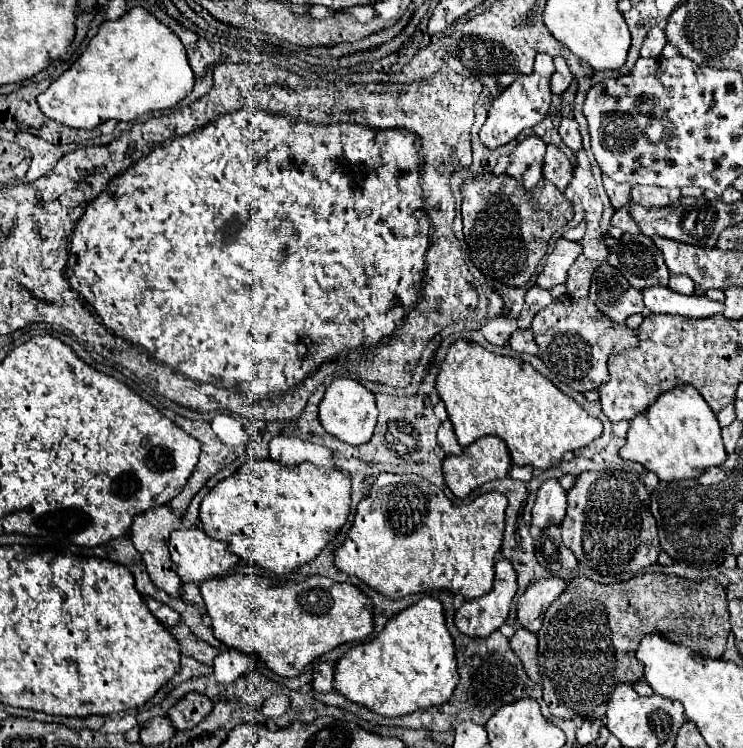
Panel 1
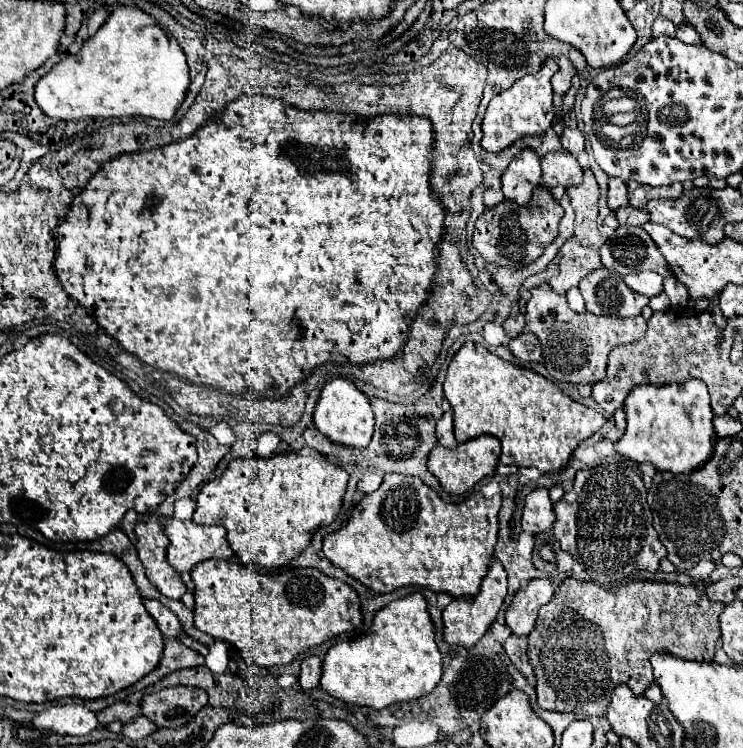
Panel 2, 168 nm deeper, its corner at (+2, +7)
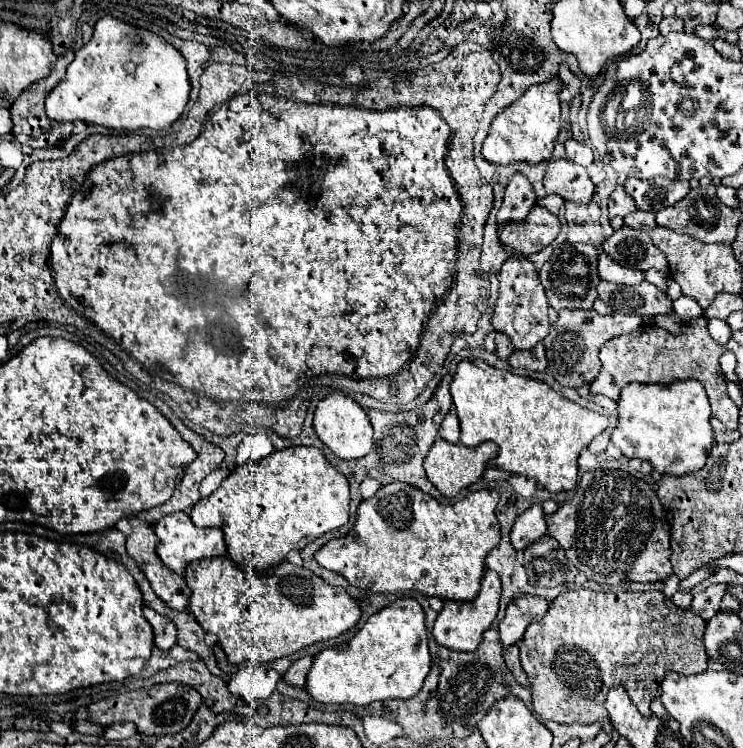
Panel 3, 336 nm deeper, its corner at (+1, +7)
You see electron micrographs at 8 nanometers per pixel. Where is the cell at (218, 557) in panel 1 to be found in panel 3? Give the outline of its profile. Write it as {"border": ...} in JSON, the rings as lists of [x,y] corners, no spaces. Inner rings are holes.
{"border":[[[183,511],[171,513],[167,517],[163,517],[161,521],[157,521],[153,525],[155,535],[159,537],[159,543],[155,547],[157,555],[161,557],[161,561],[175,573],[183,575],[185,573],[185,565],[195,561],[195,559],[205,559],[205,557],[217,557],[227,553],[227,545],[225,545],[225,537],[221,529],[199,529],[193,525],[193,521],[189,519],[189,515],[185,515]]]}

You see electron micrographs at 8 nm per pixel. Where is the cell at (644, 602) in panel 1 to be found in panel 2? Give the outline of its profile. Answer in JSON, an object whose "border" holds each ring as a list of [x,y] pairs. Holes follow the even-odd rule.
{"border":[[[572,577],[564,579],[556,587],[550,603],[540,607],[536,627],[528,635],[528,661],[538,677],[538,705],[548,711],[574,713],[580,719],[602,717],[606,715],[606,707],[616,685],[626,683],[636,695],[642,695],[644,689],[654,683],[652,667],[648,663],[650,653],[674,653],[682,659],[700,663],[712,661],[720,639],[718,619],[722,611],[724,605],[708,601],[708,595],[698,591],[694,585],[684,587],[680,583],[636,579],[620,589],[604,589]]]}

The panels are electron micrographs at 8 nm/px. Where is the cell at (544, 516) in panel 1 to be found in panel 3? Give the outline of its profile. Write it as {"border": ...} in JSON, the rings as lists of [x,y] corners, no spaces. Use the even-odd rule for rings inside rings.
{"border":[[[539,503],[531,505],[521,517],[517,517],[513,529],[511,529],[511,545],[515,551],[523,551],[531,543],[539,541],[543,535],[547,535],[545,515]]]}

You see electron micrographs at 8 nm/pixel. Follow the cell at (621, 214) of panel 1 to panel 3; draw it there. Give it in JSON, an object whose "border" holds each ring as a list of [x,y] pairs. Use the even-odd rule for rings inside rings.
{"border":[[[635,211],[631,215],[625,217],[625,225],[633,227],[633,229],[655,229],[655,213],[643,213],[643,211]]]}

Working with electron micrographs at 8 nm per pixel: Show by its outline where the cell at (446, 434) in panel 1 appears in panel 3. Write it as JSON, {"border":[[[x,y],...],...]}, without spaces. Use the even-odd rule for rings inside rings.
{"border":[[[455,413],[445,415],[445,419],[439,427],[439,437],[449,443],[459,443],[459,419]]]}

